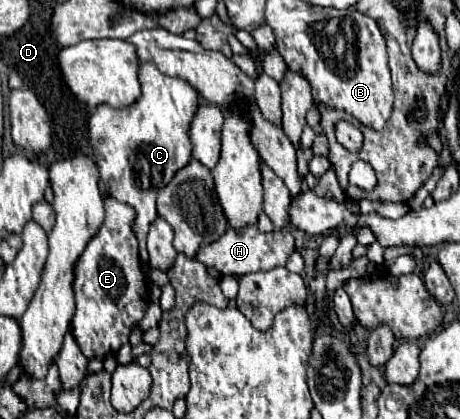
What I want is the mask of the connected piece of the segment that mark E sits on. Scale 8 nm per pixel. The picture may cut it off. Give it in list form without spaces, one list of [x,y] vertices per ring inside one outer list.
[[[106,196],[106,220],[98,234],[88,242],[84,254],[76,262],[74,270],[74,292],[76,292],[76,314],[72,318],[72,334],[78,340],[86,358],[104,358],[120,350],[132,328],[146,314],[148,286],[138,260],[138,238],[132,230],[136,212],[132,206],[116,202]]]

